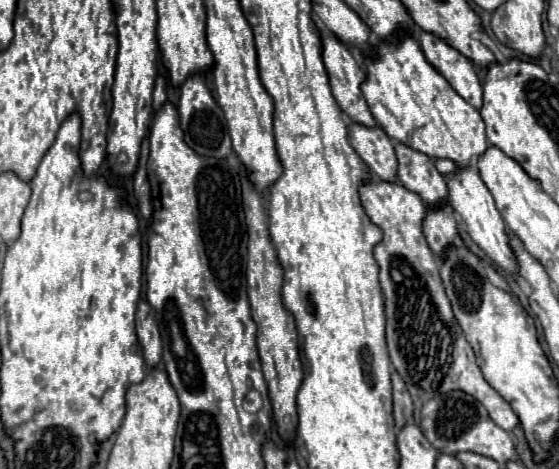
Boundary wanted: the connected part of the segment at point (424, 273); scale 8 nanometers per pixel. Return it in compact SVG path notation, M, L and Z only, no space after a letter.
M374 179L368 185L360 187L360 199L362 199L364 211L370 217L370 221L376 223L384 231L382 241L374 249L374 257L380 265L380 285L382 285L382 293L386 299L386 341L388 341L388 353L390 353L392 367L404 379L410 395L428 401L436 395L442 395L442 393L448 393L454 389L464 391L464 393L472 395L474 399L478 399L488 409L490 417L494 419L494 423L498 427L512 431L518 425L516 413L482 377L482 371L476 365L474 351L472 351L470 343L466 341L464 331L458 327L458 323L454 319L450 301L444 293L444 285L440 279L440 263L434 257L434 253L430 251L430 247L424 239L424 233L422 233L422 221L426 217L426 207L424 207L422 199L416 193L402 187L400 183L384 183L384 181L374 181Z

